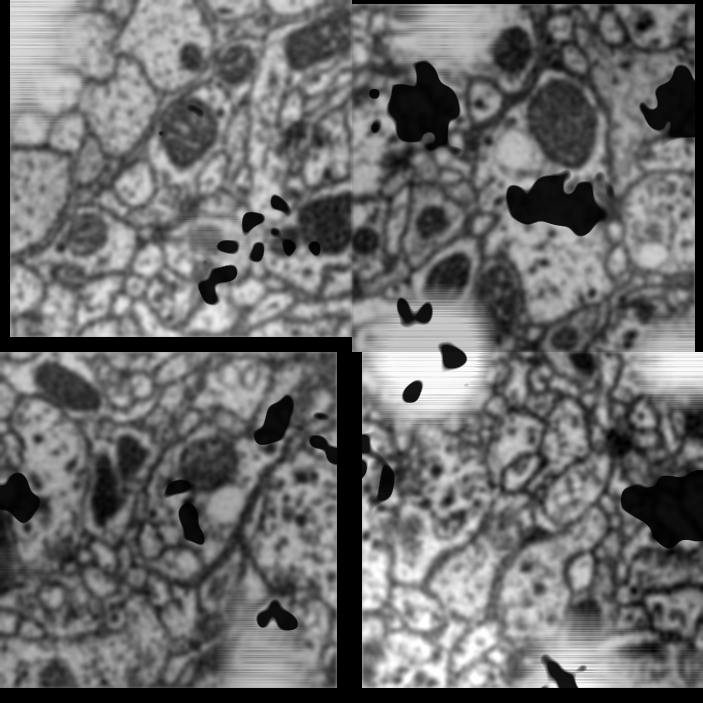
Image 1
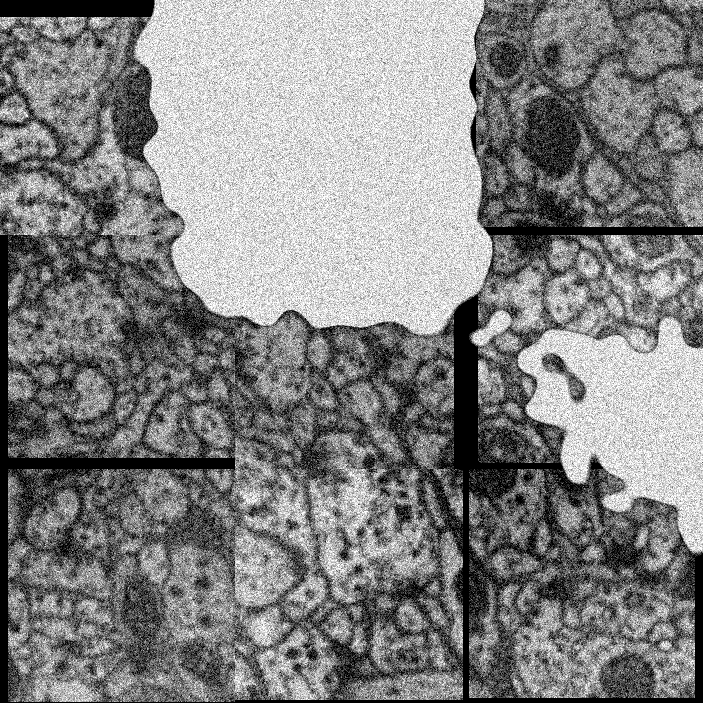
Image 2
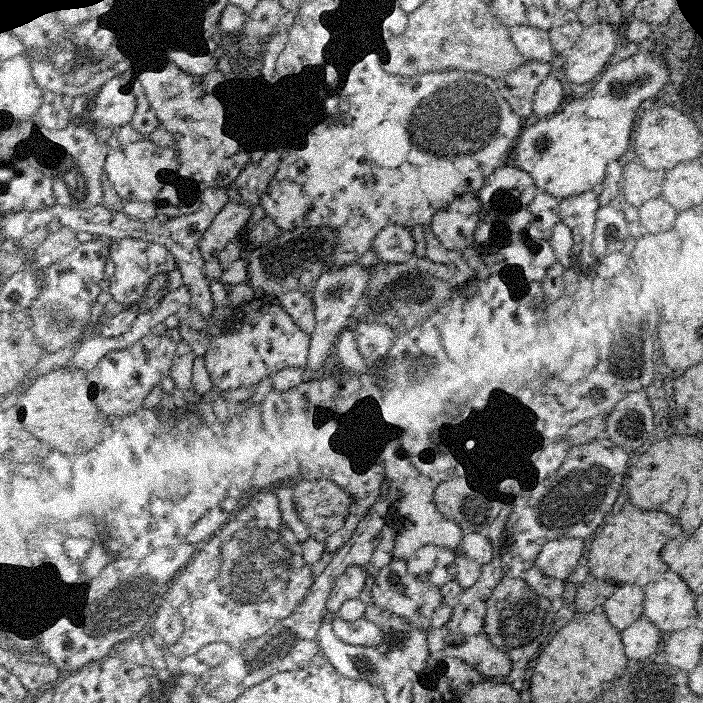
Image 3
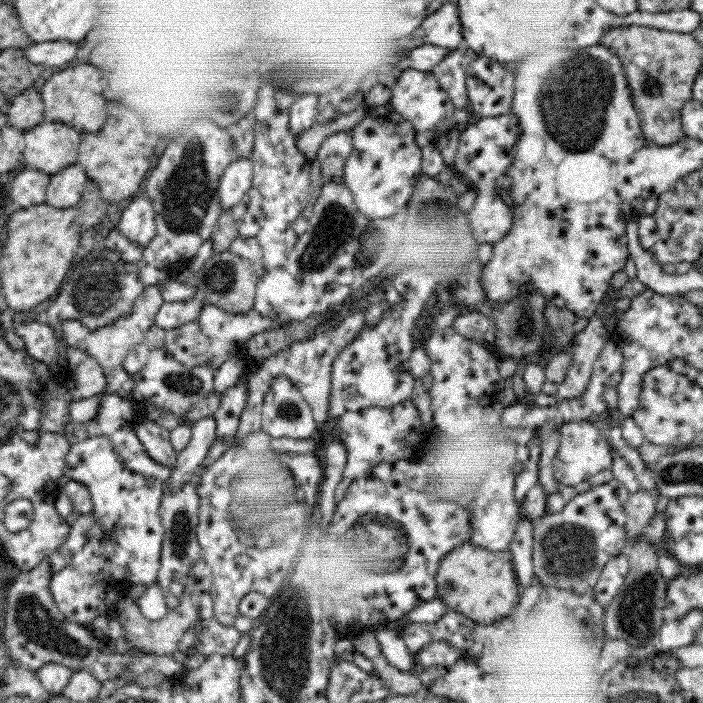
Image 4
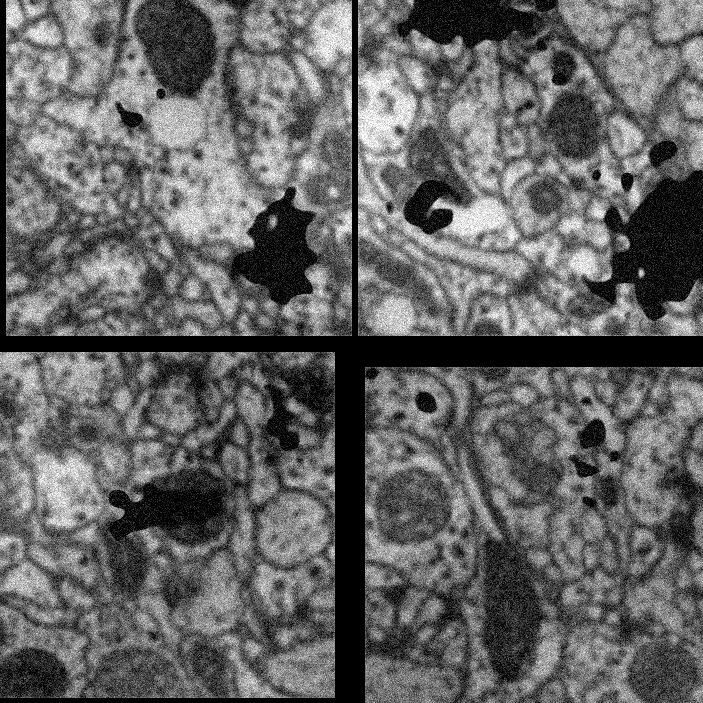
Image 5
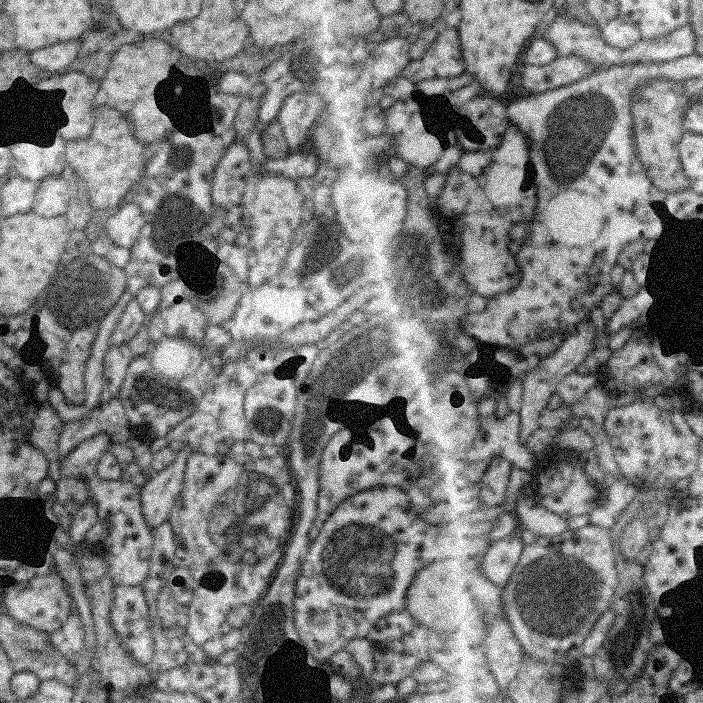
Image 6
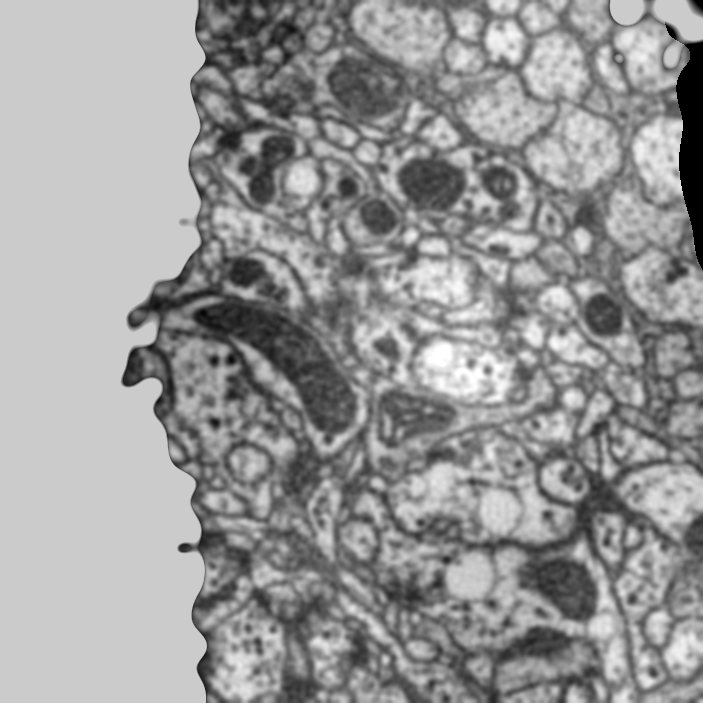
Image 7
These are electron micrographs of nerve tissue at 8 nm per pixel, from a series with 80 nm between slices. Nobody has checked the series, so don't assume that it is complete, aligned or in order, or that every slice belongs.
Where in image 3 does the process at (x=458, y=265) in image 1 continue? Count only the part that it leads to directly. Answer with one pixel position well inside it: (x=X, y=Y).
(x=338, y=290)

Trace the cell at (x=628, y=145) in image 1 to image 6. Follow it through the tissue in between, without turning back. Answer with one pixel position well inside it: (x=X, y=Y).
(x=657, y=107)

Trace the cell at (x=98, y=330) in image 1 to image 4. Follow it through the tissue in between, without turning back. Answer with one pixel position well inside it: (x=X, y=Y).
(x=116, y=414)

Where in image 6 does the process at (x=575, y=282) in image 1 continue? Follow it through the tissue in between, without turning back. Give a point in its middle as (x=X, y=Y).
(x=592, y=198)

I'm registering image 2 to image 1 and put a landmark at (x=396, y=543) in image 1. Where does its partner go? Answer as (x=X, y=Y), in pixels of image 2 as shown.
(x=319, y=540)

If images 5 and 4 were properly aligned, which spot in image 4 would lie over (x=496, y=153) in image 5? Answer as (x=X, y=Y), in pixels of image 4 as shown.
(x=266, y=228)

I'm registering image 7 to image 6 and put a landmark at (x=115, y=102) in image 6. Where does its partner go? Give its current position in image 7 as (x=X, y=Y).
(x=560, y=120)

